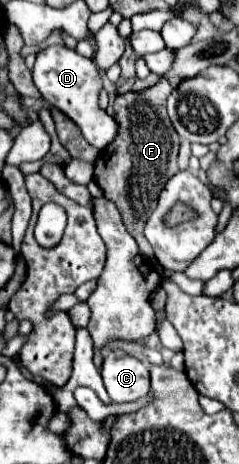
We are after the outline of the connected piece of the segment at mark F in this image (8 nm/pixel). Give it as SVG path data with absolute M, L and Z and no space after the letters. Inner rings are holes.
M160 78L146 90L118 94L114 102L114 118L120 126L118 136L110 146L100 150L98 158L94 160L94 182L104 190L104 196L116 204L126 230L134 236L140 254L146 260L152 260L154 252L144 238L144 222L154 212L166 182L178 172L176 156L180 140L166 114L166 98L172 90L172 84L166 78Z

